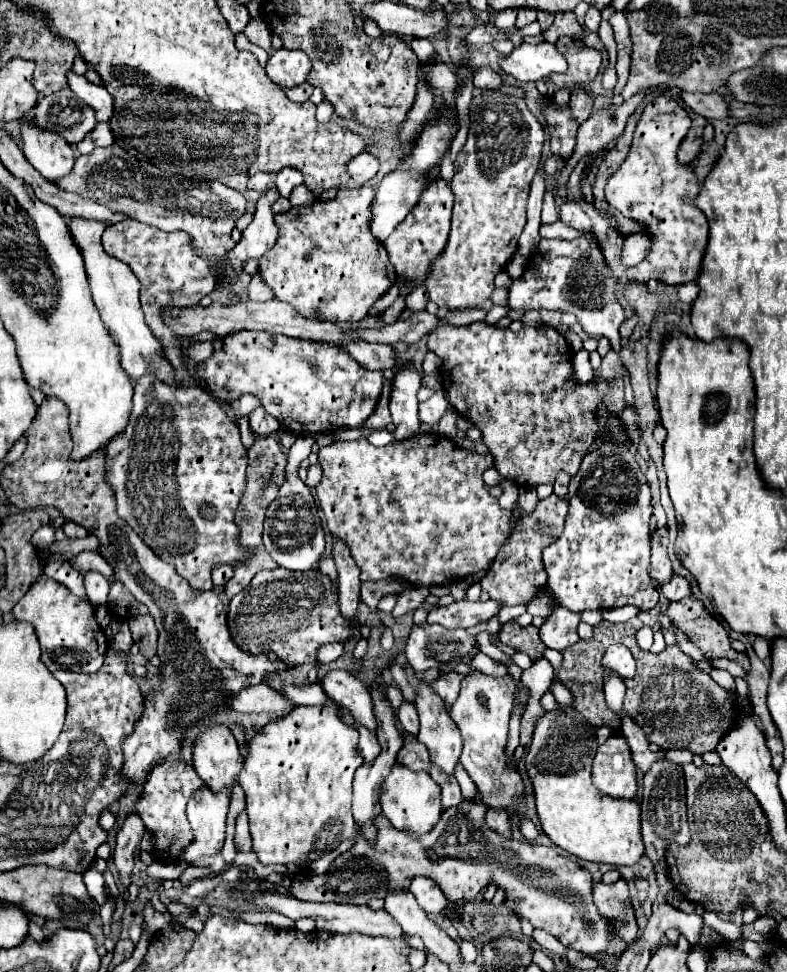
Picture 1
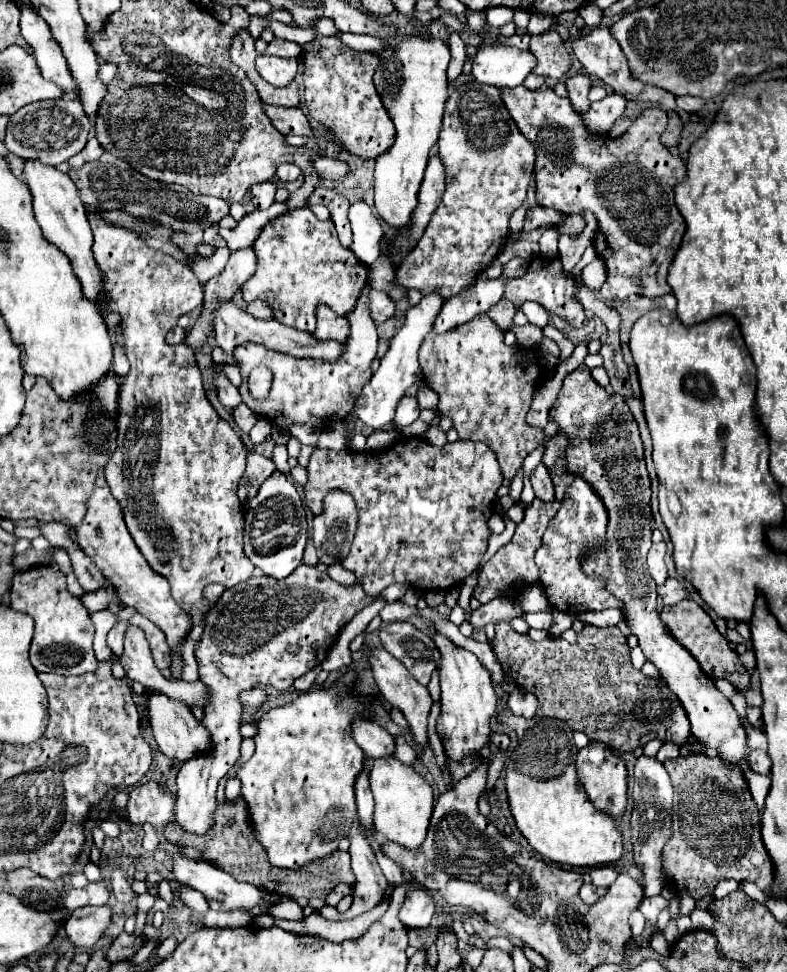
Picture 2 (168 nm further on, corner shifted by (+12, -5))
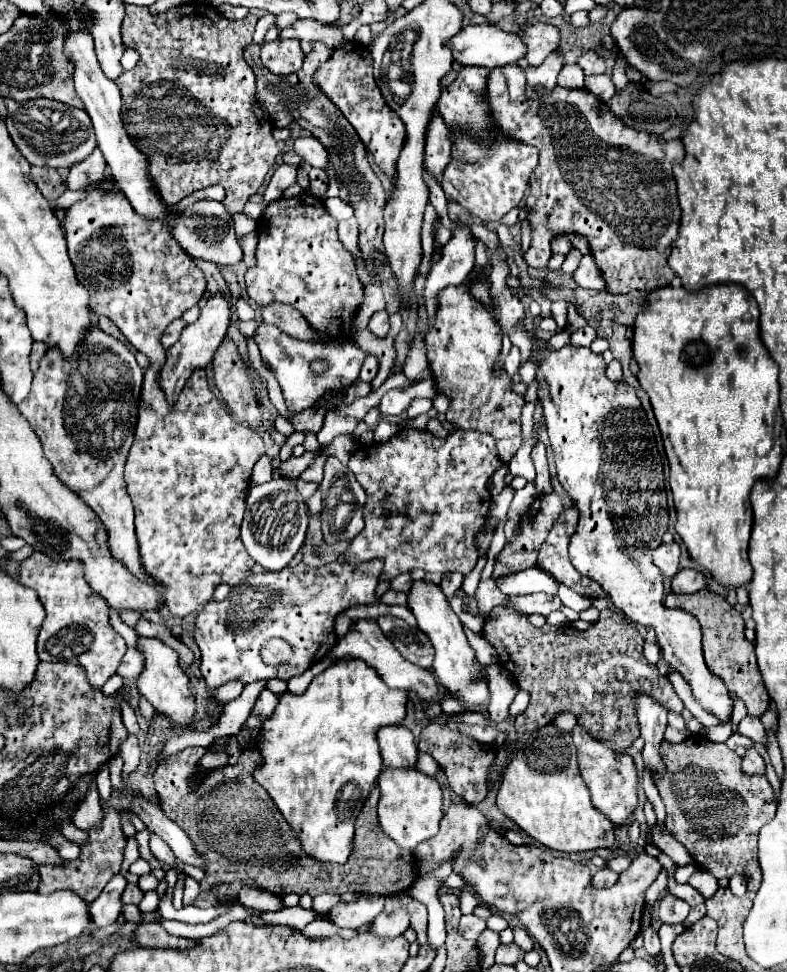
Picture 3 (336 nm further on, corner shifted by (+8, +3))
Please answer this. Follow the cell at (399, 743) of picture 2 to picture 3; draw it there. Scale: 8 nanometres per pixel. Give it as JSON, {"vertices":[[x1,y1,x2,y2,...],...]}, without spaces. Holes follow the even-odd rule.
{"vertices":[[419,753,419,761,417,761,417,769,419,771,423,771,425,775,429,775,429,777,437,777,439,775,439,765,433,761,433,757,429,757,427,753]]}

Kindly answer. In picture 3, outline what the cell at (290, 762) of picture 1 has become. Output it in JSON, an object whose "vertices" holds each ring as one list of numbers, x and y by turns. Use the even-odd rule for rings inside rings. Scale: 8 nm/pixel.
{"vertices":[[361,659,333,663,311,681,303,695,279,693,273,715,261,727,259,749,265,763,255,771,255,779,267,789,287,823,295,829,305,853,331,863,345,863,353,855,357,813,383,769,377,731,383,725,399,725,407,713,407,701,409,693,389,689,379,673]]}

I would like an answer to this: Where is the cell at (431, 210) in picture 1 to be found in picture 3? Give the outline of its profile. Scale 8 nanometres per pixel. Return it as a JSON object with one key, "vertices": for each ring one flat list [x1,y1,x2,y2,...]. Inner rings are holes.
{"vertices":[[435,111,425,131,425,165,437,177,451,161,451,133]]}

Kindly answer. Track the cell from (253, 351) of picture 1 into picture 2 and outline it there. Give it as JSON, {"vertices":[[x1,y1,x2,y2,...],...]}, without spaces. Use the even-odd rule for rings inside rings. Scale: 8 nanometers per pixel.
{"vertices":[[365,287,365,291,361,293,357,307,349,313,349,317,353,317,355,321,351,321,351,335,347,337,347,347,341,359,327,363,327,361,313,361,313,359,295,359,291,355,285,353,277,353,271,349,265,349,263,345,255,345,255,343,243,343,233,351,233,357,241,369,243,375,243,383,239,387,239,393,243,397,243,403,249,405,249,409,253,409,257,415,265,413,267,421,273,423,277,429,287,431,291,425,297,423,309,423,313,425,317,431,329,431,335,423,343,421,351,411,353,405,357,401,357,397,361,395,363,385,369,381,371,377,371,361,377,355,377,329,375,323,369,315,369,299,367,299,369,287],[257,365,265,365,273,371,273,385,269,391,269,397,261,403,253,401,247,389,247,377,251,373,253,367]]}

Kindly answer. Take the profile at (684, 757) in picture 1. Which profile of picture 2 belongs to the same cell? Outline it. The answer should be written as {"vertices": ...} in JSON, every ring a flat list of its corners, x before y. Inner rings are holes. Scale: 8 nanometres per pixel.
{"vertices":[[665,743,661,749,659,749,659,753,657,753,657,759,663,763,665,759,669,761,669,759,673,759,673,757,679,757,679,747,677,745,673,745,673,743]]}

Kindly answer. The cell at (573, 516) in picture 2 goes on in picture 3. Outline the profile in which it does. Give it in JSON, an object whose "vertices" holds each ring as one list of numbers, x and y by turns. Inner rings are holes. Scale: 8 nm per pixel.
{"vertices":[[574,506,559,515,545,543,541,545,537,567,576,593,589,598,605,598,607,593,603,588,596,581,581,575,569,558,570,537,575,532,578,520,579,511]]}

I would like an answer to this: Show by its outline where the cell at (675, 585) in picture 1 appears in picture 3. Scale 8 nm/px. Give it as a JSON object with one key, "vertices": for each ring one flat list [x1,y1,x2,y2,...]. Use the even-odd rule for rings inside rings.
{"vertices":[[681,569,673,579,671,579,671,589,675,593,697,593,707,587,707,579,703,573,695,569]]}

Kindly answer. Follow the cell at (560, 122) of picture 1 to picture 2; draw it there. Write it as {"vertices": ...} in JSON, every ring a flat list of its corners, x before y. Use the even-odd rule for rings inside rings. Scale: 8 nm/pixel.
{"vertices":[[519,85,513,89,503,89,501,93,513,121,535,145,535,179,539,205,567,215,591,209,597,217,599,229,595,235,595,249,601,259,605,259,609,273,605,285,599,289,601,299,623,301,633,293,645,297,661,297,671,293,667,271,685,235,685,219,673,201,673,187,685,179,687,169,681,157,665,149,659,139,667,129,667,113,663,109,645,109,645,113,641,113,641,117,637,117,637,121,633,121,633,125,619,139,603,139,587,137,583,119,573,111,571,101,557,97,549,85,543,85,537,91,529,91,527,87]]}

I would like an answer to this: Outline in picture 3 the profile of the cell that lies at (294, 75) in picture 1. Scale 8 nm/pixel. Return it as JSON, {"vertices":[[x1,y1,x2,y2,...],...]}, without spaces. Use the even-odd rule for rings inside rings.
{"vertices":[[277,39,265,41,261,45,261,61,275,75,289,75,301,69,305,53,297,39]]}

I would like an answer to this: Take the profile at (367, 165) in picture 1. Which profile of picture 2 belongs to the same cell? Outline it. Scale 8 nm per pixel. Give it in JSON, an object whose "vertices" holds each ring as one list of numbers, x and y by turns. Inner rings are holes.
{"vertices":[[319,157,315,161,315,171,319,173,321,179,343,181,351,169,349,169,349,163,345,163,345,161,331,159,331,157]]}

